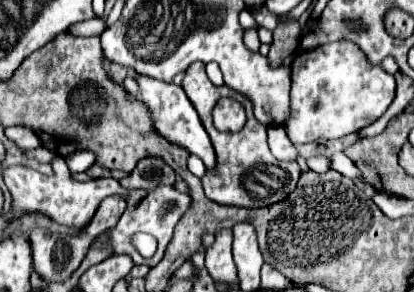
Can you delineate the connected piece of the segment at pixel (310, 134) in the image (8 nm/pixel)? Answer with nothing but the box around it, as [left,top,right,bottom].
[282,40,396,144]

